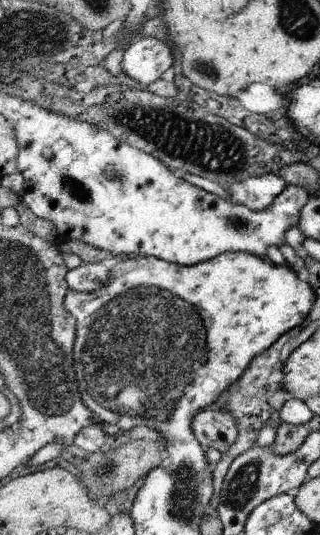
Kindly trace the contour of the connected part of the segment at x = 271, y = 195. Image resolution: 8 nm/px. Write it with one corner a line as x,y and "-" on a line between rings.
275,175
250,177
241,183
224,187
232,196
234,202
247,206
253,211
269,209
277,196
288,186
284,178

